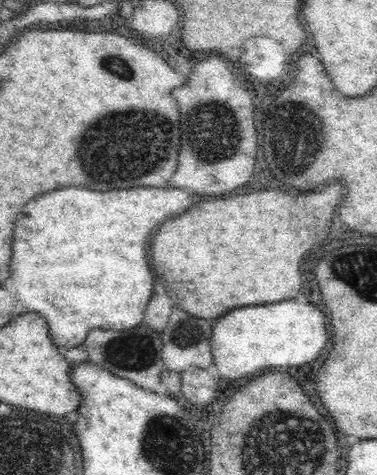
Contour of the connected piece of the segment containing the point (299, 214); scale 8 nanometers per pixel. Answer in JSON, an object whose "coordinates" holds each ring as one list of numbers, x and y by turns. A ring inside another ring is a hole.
{"coordinates":[[332,184,326,186,324,192,308,192,300,196,280,190,256,190,252,194,198,202,158,228,152,244,152,262,156,274,164,284,167,296,174,298,180,309,184,308,192,316,211,321,238,306,290,300,302,288,300,260,328,234,340,196,342,186]]}

